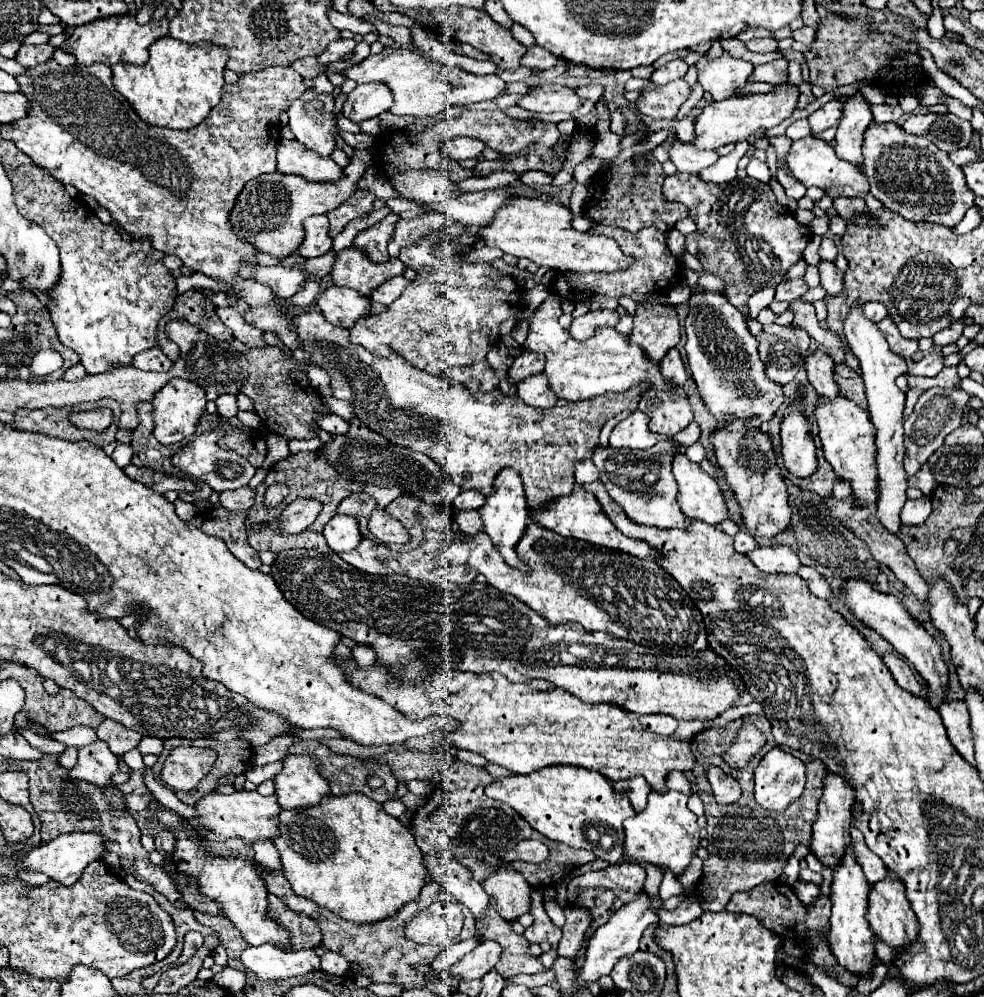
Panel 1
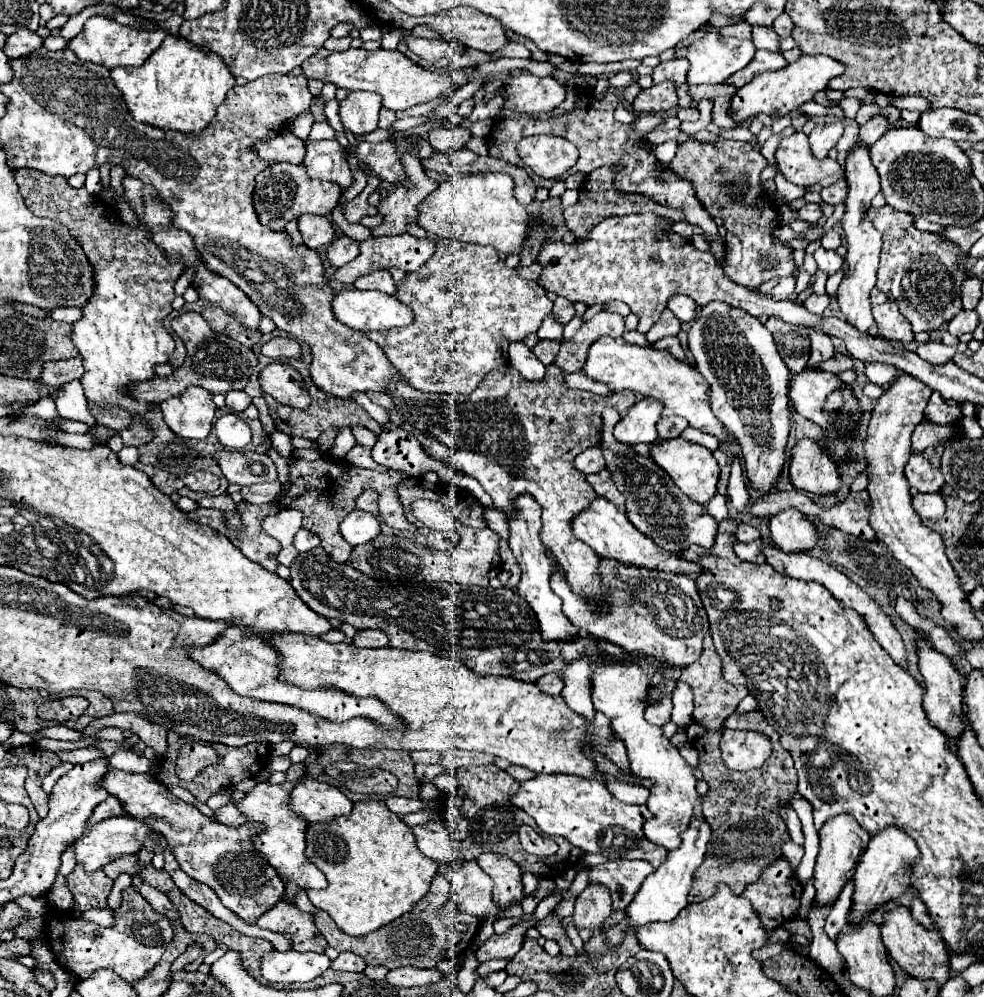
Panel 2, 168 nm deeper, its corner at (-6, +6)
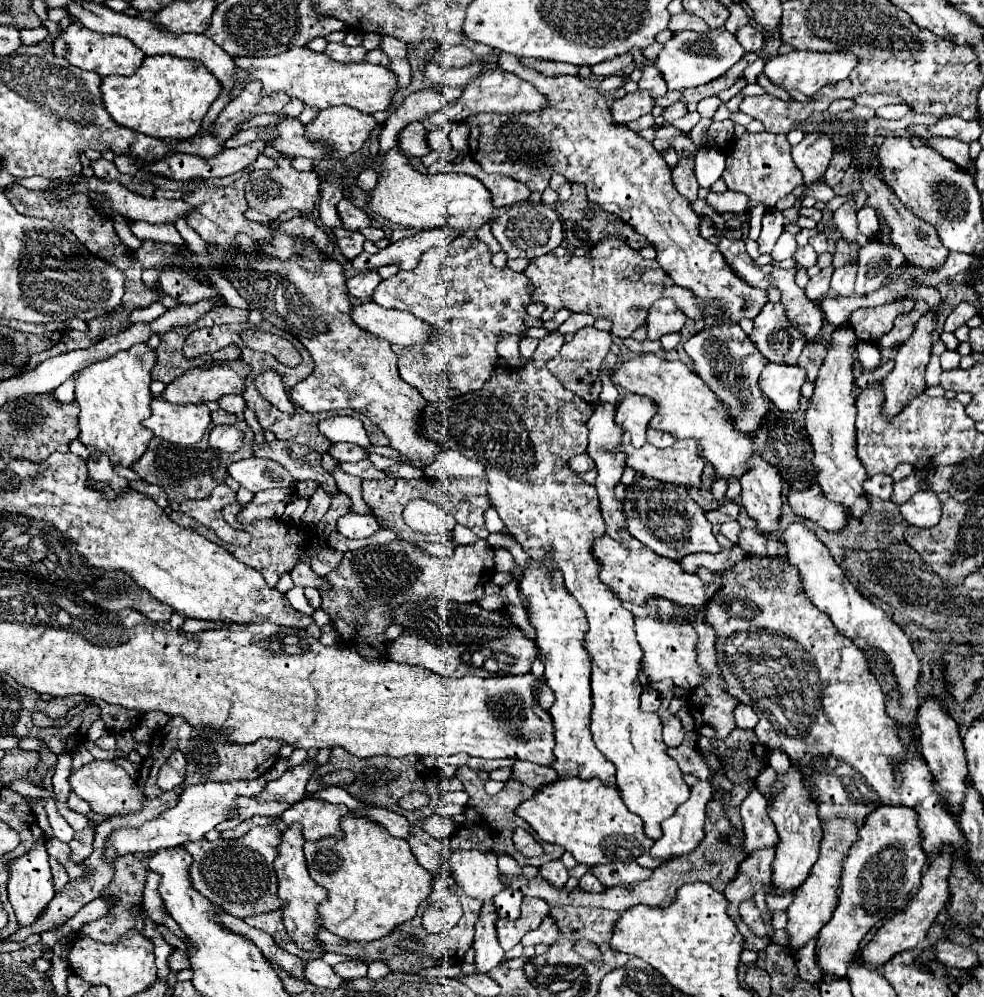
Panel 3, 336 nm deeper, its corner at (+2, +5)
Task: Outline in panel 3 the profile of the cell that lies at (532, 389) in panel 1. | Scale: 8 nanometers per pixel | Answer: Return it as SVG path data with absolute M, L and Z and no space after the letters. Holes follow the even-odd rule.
M502 333L498 343L496 343L496 353L498 357L502 357L504 361L508 361L510 365L518 367L518 365L524 365L526 361L520 359L520 353L518 353L518 343L520 343L520 335L510 335L510 333Z

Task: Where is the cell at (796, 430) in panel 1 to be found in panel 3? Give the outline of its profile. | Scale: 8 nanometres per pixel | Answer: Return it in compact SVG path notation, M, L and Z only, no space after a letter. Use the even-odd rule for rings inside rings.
M818 485L808 487L804 491L792 489L788 493L788 503L796 515L820 525L826 531L840 531L846 527L846 509L840 507L840 503L824 499L824 493Z

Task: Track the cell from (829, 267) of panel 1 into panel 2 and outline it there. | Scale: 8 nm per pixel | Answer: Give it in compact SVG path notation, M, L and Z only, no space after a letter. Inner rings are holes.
M818 248L814 252L814 258L816 258L816 264L822 272L826 272L828 276L836 274L840 268L842 268L842 256L836 252L836 250L824 250L824 248Z

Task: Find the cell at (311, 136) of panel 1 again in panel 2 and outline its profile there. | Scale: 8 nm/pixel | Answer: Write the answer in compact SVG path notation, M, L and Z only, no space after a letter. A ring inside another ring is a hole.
M310 140L306 146L304 166L312 178L334 180L344 190L352 184L346 152L338 140Z

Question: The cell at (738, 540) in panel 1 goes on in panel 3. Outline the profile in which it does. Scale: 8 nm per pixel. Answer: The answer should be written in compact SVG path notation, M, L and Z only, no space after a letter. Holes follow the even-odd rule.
M728 521L728 523L724 523L724 525L720 527L720 533L722 533L724 537L728 537L732 543L736 543L736 541L738 541L738 533L740 533L738 521Z

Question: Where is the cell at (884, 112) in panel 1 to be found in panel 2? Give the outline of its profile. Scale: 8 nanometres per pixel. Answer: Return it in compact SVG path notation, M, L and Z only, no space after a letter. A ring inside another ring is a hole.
M876 114L876 116L872 116L866 124L860 126L860 136L858 136L858 140L860 140L864 146L872 146L888 128L890 128L888 118L882 116L882 114Z

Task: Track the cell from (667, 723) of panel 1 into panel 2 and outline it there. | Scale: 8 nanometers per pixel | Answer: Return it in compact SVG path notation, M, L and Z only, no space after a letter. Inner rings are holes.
M670 696L668 698L662 698L660 702L656 702L656 704L650 704L648 708L646 708L646 720L650 722L650 724L656 724L656 726L664 726L664 724L668 724L670 722L670 712L672 712L672 700L670 700Z

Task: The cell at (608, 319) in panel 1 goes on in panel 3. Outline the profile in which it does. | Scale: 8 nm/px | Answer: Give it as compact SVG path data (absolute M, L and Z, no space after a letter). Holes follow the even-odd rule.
M584 327L580 331L574 333L574 339L570 343L566 343L560 349L560 355L556 355L554 359L548 361L548 371L574 395L578 395L580 399L584 399L586 403L594 405L598 401L598 395L602 391L602 383L598 379L598 369L602 359L608 355L612 345L612 337L606 331L598 331L594 327Z

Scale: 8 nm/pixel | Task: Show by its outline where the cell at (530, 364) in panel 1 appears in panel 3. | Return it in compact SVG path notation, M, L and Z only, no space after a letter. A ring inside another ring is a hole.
M554 331L554 333L546 335L544 339L540 339L540 345L538 345L536 353L534 353L534 359L536 361L550 361L552 357L558 355L562 345L564 345L564 335Z

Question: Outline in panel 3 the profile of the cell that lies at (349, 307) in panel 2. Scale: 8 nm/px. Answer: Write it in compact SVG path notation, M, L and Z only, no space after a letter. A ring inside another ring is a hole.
M374 301L356 305L352 309L352 319L364 331L384 337L394 345L420 345L434 335L434 327L422 319L406 311L380 307Z

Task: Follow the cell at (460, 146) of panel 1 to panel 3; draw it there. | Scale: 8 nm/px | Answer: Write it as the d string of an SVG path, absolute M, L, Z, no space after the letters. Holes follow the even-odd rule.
M414 121L414 123L408 123L400 135L398 135L398 147L404 155L408 157L422 157L426 155L430 149L426 145L426 131L424 131L424 125Z

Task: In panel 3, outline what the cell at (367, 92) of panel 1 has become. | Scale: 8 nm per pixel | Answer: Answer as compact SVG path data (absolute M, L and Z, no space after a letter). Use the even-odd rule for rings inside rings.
M332 107L320 111L318 117L306 125L306 139L322 145L332 159L346 159L360 151L376 121L372 115L360 115L350 107Z

